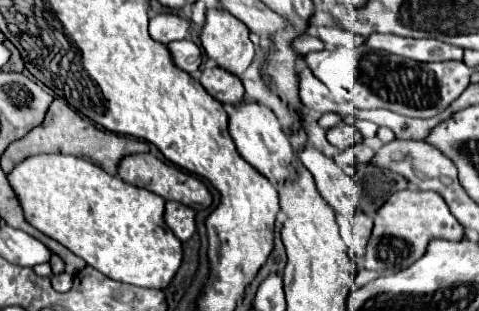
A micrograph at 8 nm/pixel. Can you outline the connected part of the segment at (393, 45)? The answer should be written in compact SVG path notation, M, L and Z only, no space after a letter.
M371 35L367 37L367 45L373 49L391 51L413 61L447 61L447 59L463 59L463 49L455 45L441 43L437 39L407 39L397 35Z

